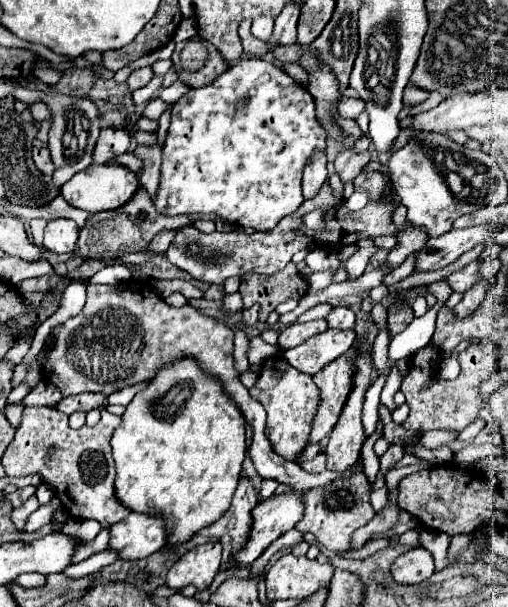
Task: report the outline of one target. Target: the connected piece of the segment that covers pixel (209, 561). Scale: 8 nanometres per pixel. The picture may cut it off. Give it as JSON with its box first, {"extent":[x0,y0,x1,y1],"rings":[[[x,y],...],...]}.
{"extent":[167,543,221,591],"rings":[[[203,543],[191,551],[187,551],[167,573],[169,589],[183,589],[187,585],[197,587],[197,591],[205,591],[213,577],[219,573],[221,565],[221,543]]]}

